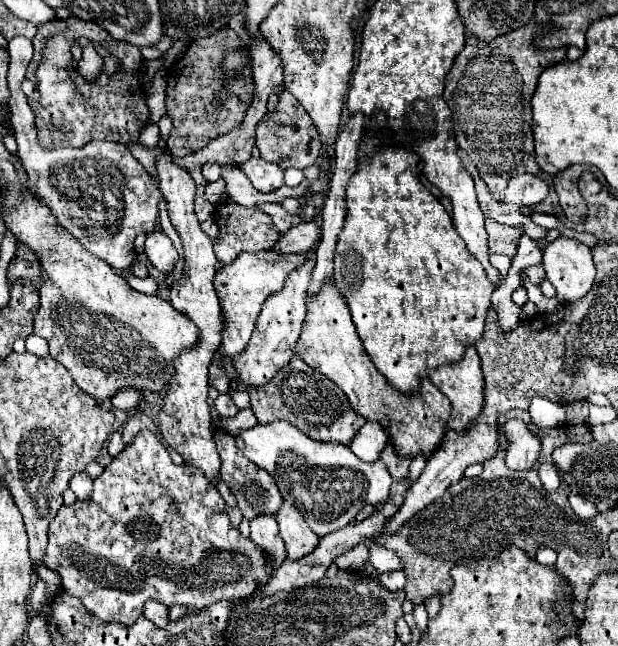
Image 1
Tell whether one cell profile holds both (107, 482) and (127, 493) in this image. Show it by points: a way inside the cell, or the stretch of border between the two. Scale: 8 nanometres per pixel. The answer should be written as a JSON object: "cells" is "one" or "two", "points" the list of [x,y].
{"cells":"one","points":[[127,483]]}

